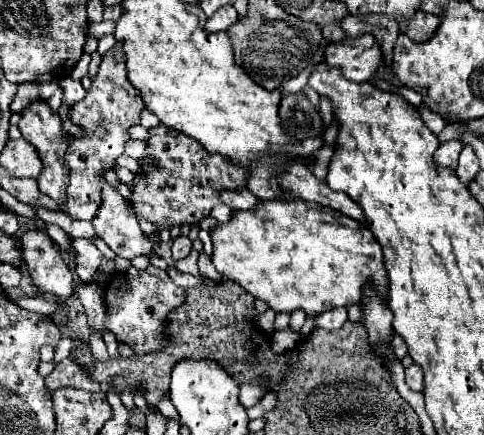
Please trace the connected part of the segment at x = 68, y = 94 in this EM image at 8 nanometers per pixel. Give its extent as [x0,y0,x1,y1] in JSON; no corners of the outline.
[59,78,85,104]

